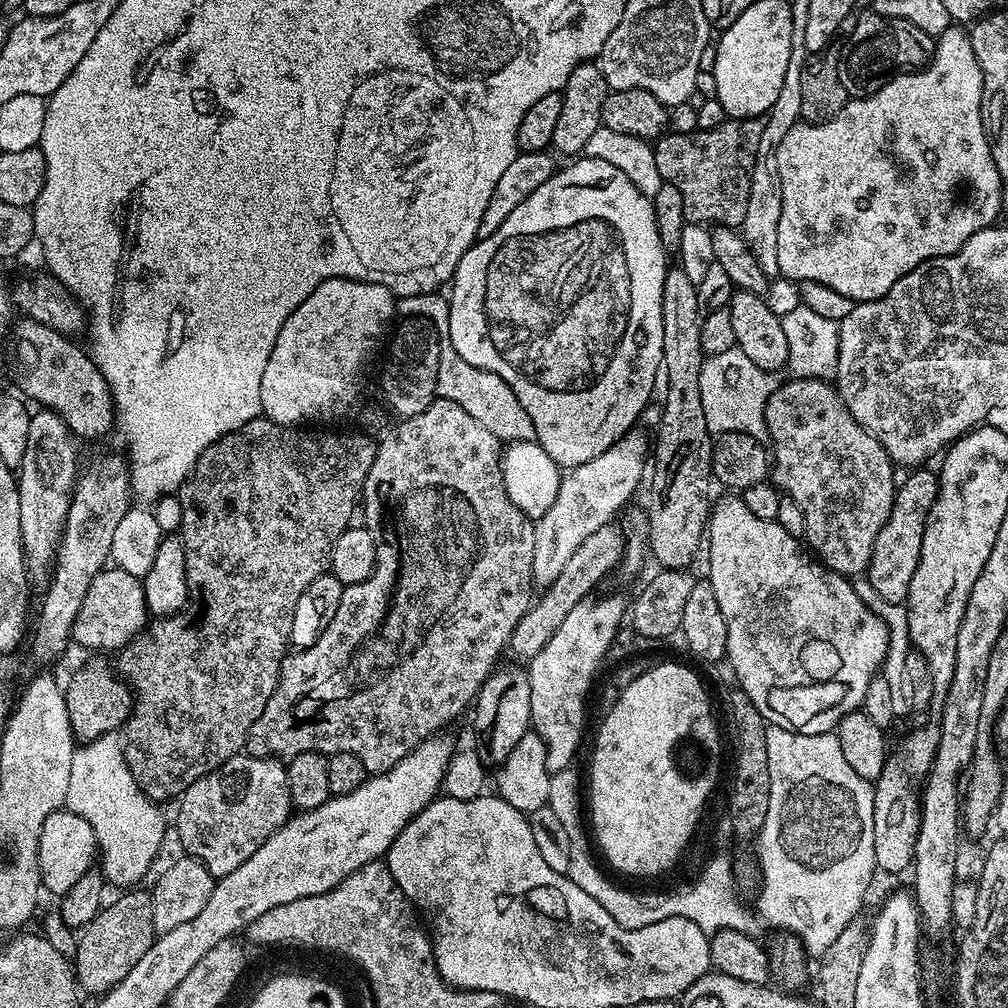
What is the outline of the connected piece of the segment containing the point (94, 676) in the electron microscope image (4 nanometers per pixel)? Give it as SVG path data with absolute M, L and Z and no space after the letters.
M88 660L73 674L72 681L66 684L67 713L70 714L72 731L77 741L92 741L115 733L115 728L119 724L121 727L132 715L133 689L121 679L113 665L112 668L104 660Z

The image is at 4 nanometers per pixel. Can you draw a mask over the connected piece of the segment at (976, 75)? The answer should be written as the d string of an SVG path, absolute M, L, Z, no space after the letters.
M949 26L941 36L935 37L935 42L936 49L932 52L932 59L923 68L885 79L869 96L849 99L841 112L826 120L797 122L782 138L776 148L776 169L782 186L782 214L778 218L778 266L779 275L783 279L793 282L822 282L822 286L830 286L830 290L846 294L846 298L853 302L877 300L892 289L898 278L917 268L924 260L954 254L974 233L997 223L996 215L1001 215L1002 212L1000 175L992 156L993 145L986 131L986 120L984 124L984 75L974 54L971 35L963 27Z

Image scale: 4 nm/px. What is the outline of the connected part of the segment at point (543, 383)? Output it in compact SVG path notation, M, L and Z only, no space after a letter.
M576 158L569 168L555 171L552 177L526 202L522 202L494 230L494 234L477 239L471 248L458 262L456 275L450 281L452 301L448 304L448 328L446 335L454 346L454 350L470 366L485 368L487 372L498 374L510 386L510 390L518 398L520 405L532 420L532 431L535 443L546 450L546 454L555 464L563 469L571 470L579 464L598 458L607 448L616 443L621 436L627 436L633 431L632 423L644 412L648 399L652 396L652 387L662 372L664 355L662 354L662 290L664 275L669 270L662 242L659 240L658 226L655 220L653 201L643 192L639 192L618 170L618 166L610 166L605 160L591 158Z

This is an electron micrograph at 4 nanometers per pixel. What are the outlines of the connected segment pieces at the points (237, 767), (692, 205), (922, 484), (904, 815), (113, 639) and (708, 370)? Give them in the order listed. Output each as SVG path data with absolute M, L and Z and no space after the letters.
M237 754L219 764L213 772L198 778L179 797L180 813L176 816L176 832L187 855L201 860L213 877L219 878L238 870L266 838L270 838L290 819L294 805L288 789L288 769L279 759L251 754Z
M758 116L747 120L726 118L714 130L665 134L655 141L654 166L658 166L664 183L674 185L682 194L687 223L735 229L743 225L763 129L764 120Z
M924 470L913 471L916 473L905 484L901 483L897 487L892 513L882 526L882 530L878 530L878 536L874 538L872 557L868 560L866 569L867 587L873 588L883 600L888 600L892 604L904 604L907 601L910 578L914 576L914 570L918 566L924 526L928 513L932 511L932 503L936 501L937 473L920 471Z
M936 722L914 729L897 746L896 756L889 755L885 759L882 774L874 781L874 858L881 873L900 872L916 857L922 781L932 768L939 737L940 725Z
M108 566L90 582L85 600L73 623L71 639L84 648L101 648L104 652L115 653L133 643L145 631L149 620L150 605L141 577L126 574L126 570L121 568Z
M737 347L726 350L722 356L707 357L700 375L700 389L704 407L710 413L711 431L716 434L745 432L758 441L767 441L764 411L774 391L773 385L768 385L768 376L765 369L754 366Z

